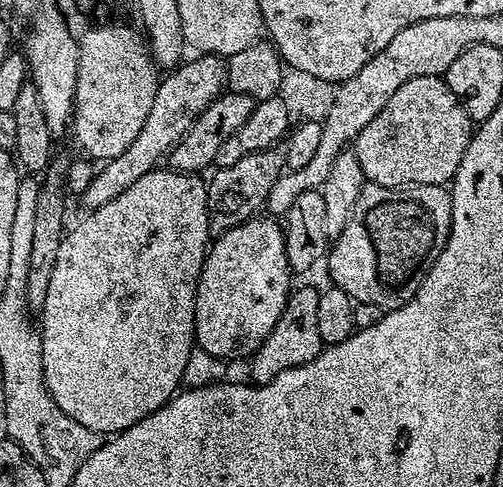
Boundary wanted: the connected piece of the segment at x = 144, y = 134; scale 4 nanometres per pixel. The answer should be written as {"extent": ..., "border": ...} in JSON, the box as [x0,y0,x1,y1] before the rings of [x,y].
{"extent":[79,54,226,212],"border":[[[198,54],[193,58],[197,59],[191,60],[190,63],[182,62],[166,74],[169,76],[165,75],[160,80],[150,112],[147,113],[146,123],[135,141],[131,142],[125,153],[120,153],[106,162],[101,167],[102,171],[100,168],[94,174],[91,185],[83,189],[79,203],[85,206],[86,212],[97,211],[107,205],[107,201],[115,201],[115,197],[119,197],[123,189],[131,189],[131,185],[135,185],[139,177],[154,170],[160,164],[157,162],[160,159],[162,162],[175,149],[175,145],[183,141],[183,137],[195,125],[199,113],[203,113],[203,109],[207,109],[207,105],[214,103],[226,90],[226,60],[222,56]]]}

